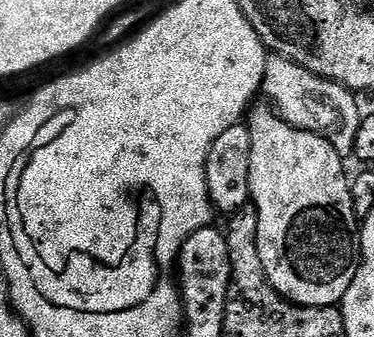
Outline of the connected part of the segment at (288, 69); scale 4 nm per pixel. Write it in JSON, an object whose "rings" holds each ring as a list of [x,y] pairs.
{"rings":[[[274,54],[266,61],[262,92],[271,100],[269,103],[276,109],[277,115],[291,126],[326,137],[343,158],[353,153],[358,129],[356,116],[350,112],[341,112],[341,108],[352,107],[356,100],[355,93],[350,89],[335,84],[333,80],[325,80],[323,76],[312,74],[306,68],[293,64],[285,56]]]}

